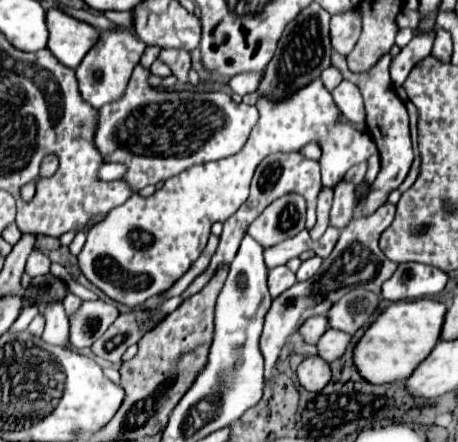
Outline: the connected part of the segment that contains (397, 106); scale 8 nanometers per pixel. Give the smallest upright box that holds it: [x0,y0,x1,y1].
[332,50,414,216]

